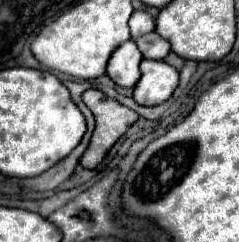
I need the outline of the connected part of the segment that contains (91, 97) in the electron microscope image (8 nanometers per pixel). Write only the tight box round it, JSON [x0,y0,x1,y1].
[80,89,138,169]

